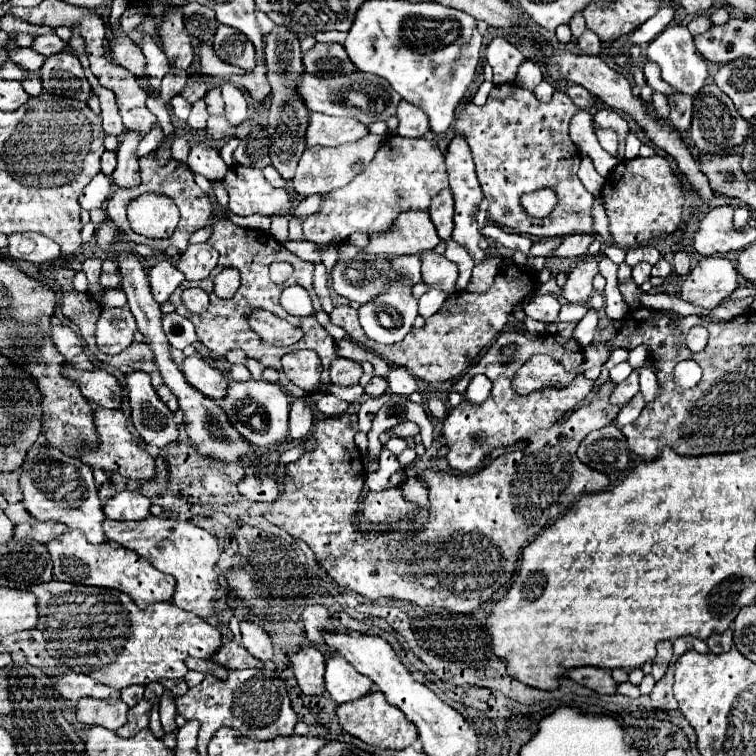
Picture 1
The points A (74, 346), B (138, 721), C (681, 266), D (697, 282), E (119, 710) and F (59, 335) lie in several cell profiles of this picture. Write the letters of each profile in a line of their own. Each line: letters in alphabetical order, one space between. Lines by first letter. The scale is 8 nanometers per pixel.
A F
B
C
D
E

